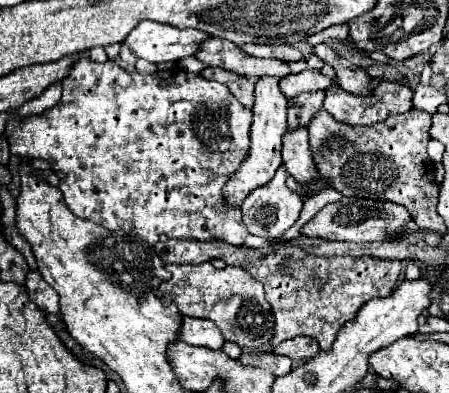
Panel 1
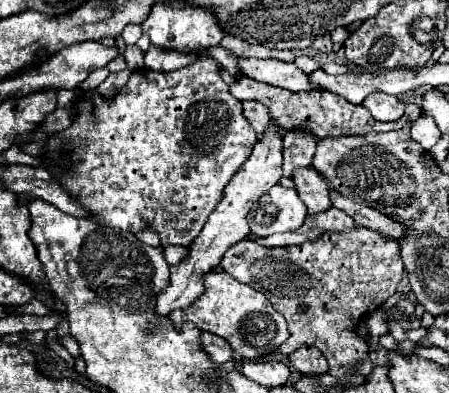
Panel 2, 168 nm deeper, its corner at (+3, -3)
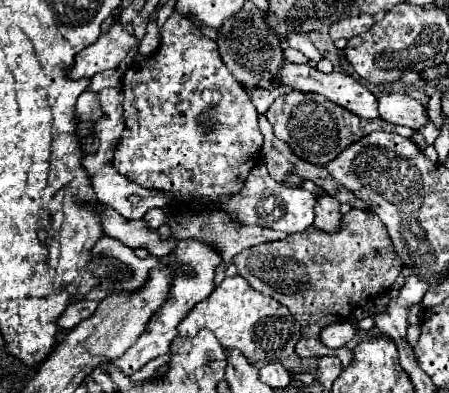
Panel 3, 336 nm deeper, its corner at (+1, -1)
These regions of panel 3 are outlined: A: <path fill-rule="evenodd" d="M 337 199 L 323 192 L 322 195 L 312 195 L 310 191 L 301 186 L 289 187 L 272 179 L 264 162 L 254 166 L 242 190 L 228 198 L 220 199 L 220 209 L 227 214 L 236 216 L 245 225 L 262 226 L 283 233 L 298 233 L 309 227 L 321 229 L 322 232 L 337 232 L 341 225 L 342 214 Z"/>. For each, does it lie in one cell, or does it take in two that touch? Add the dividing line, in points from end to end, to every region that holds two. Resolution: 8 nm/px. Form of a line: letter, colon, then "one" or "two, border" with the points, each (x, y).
A: two, border (315, 196), (314, 211), (313, 225)

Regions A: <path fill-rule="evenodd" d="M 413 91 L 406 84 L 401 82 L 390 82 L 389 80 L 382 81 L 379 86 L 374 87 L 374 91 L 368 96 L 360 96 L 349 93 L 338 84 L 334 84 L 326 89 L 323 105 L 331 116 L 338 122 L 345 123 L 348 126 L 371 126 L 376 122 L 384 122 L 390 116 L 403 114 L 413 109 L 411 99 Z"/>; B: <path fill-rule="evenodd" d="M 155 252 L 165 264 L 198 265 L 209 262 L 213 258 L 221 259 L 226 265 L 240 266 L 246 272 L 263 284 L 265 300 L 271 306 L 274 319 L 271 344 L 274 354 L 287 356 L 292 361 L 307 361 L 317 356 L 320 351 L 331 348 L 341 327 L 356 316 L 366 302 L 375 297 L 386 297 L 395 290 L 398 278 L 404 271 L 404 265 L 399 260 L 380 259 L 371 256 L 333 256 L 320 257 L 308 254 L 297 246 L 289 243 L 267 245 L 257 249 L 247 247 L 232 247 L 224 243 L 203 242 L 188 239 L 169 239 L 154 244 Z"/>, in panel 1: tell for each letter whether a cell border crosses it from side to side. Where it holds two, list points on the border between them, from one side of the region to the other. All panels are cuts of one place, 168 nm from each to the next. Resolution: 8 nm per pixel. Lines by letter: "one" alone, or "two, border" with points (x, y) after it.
A: one
B: two, border (274, 347), (283, 339), (295, 335), (307, 335), (318, 344), (320, 350)

